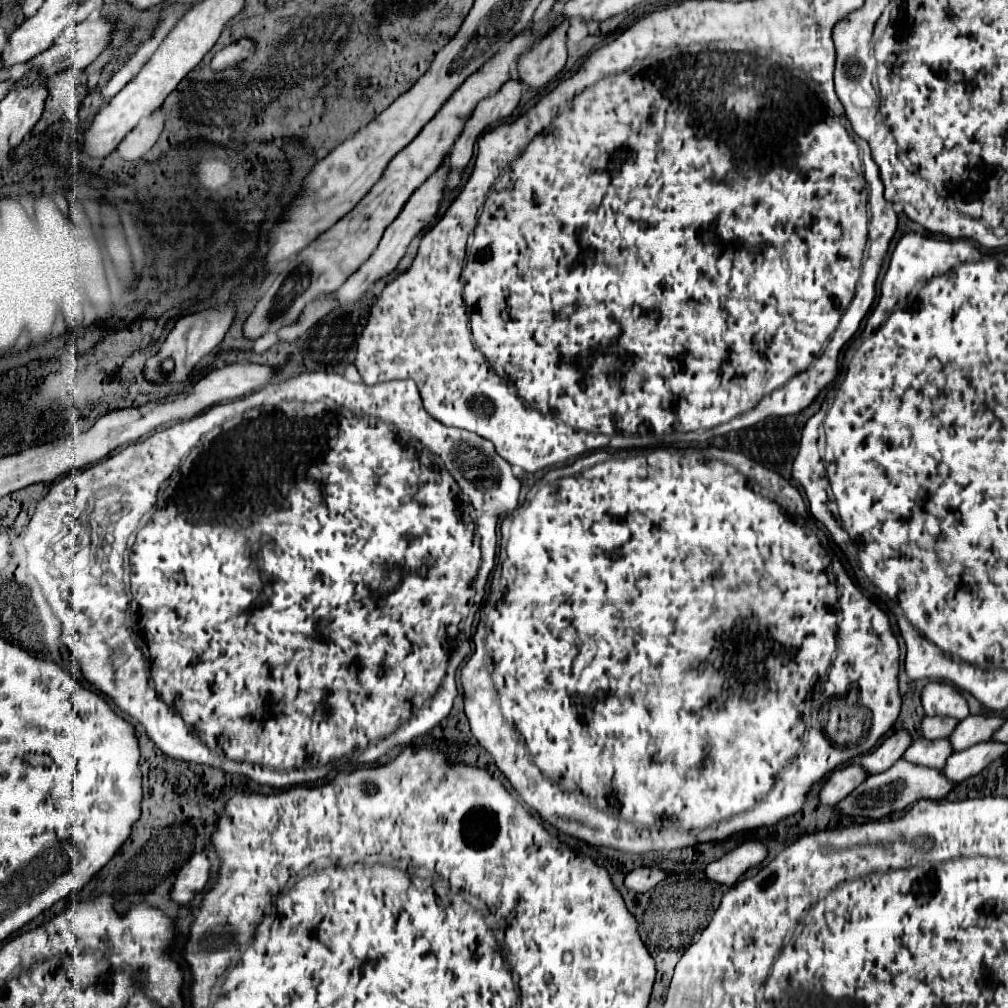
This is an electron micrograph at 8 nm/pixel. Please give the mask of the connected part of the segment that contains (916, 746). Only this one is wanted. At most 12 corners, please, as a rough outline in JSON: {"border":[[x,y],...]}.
{"border":[[915,738],[903,758],[927,768],[943,768],[949,740]]}

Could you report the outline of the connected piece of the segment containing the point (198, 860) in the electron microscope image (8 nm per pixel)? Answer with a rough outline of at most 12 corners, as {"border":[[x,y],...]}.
{"border":[[193,854],[177,872],[171,898],[191,902],[211,878],[209,858]]}

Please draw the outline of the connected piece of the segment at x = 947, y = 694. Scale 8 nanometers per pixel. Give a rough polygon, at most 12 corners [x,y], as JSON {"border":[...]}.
{"border":[[929,682],[921,704],[927,716],[963,720],[965,698],[953,686]]}

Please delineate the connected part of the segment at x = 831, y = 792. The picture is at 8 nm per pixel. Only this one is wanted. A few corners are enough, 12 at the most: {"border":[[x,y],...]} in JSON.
{"border":[[859,764],[837,768],[819,788],[819,804],[833,806],[867,774]]}

